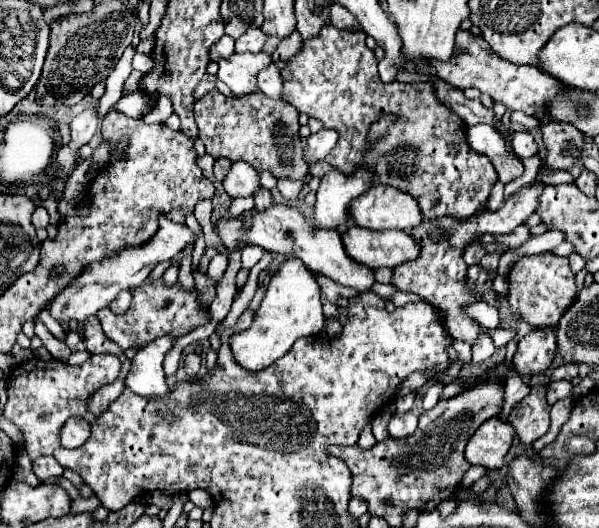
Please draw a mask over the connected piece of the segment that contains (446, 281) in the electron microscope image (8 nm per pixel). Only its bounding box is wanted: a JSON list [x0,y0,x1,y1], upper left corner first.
[390,182,544,344]

